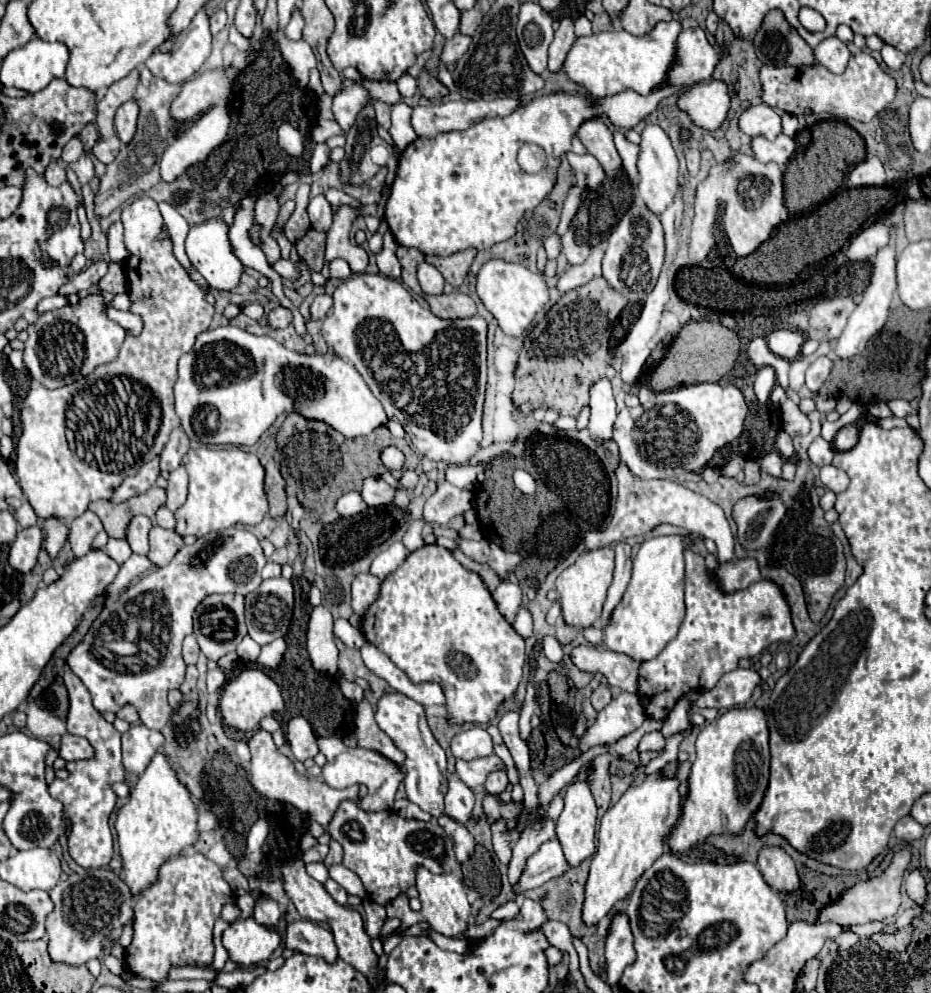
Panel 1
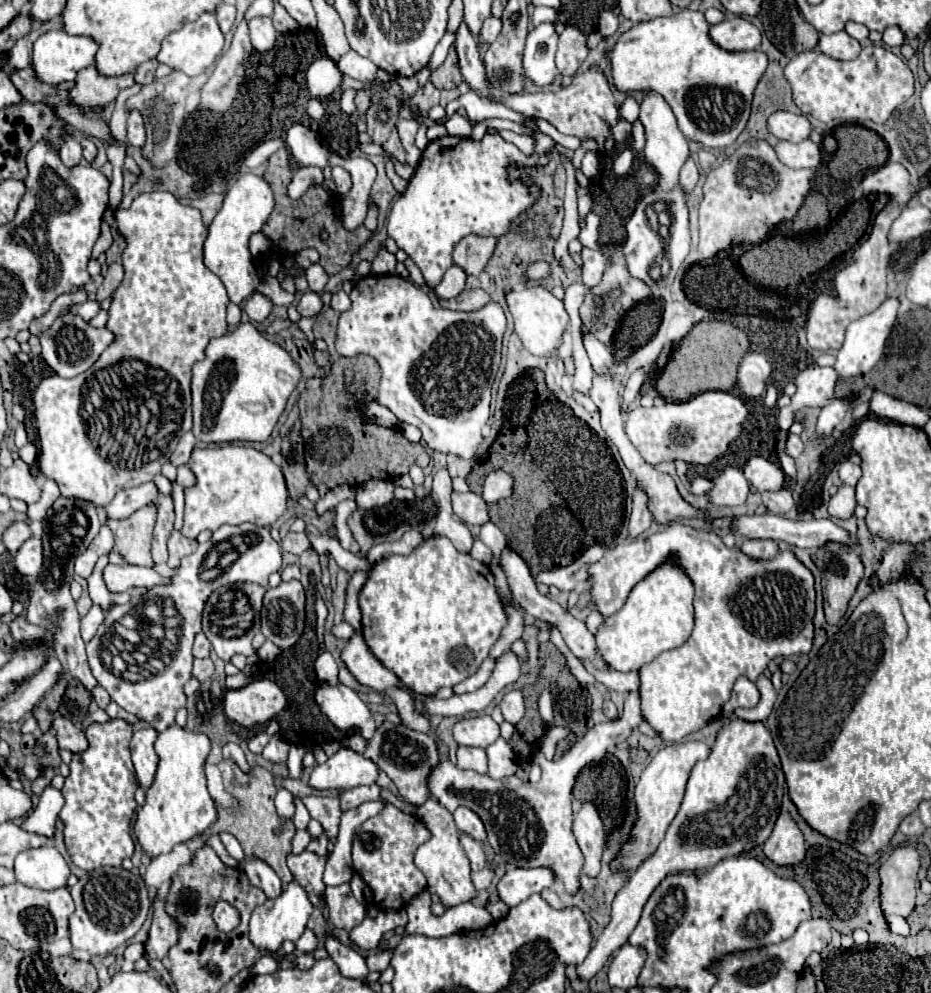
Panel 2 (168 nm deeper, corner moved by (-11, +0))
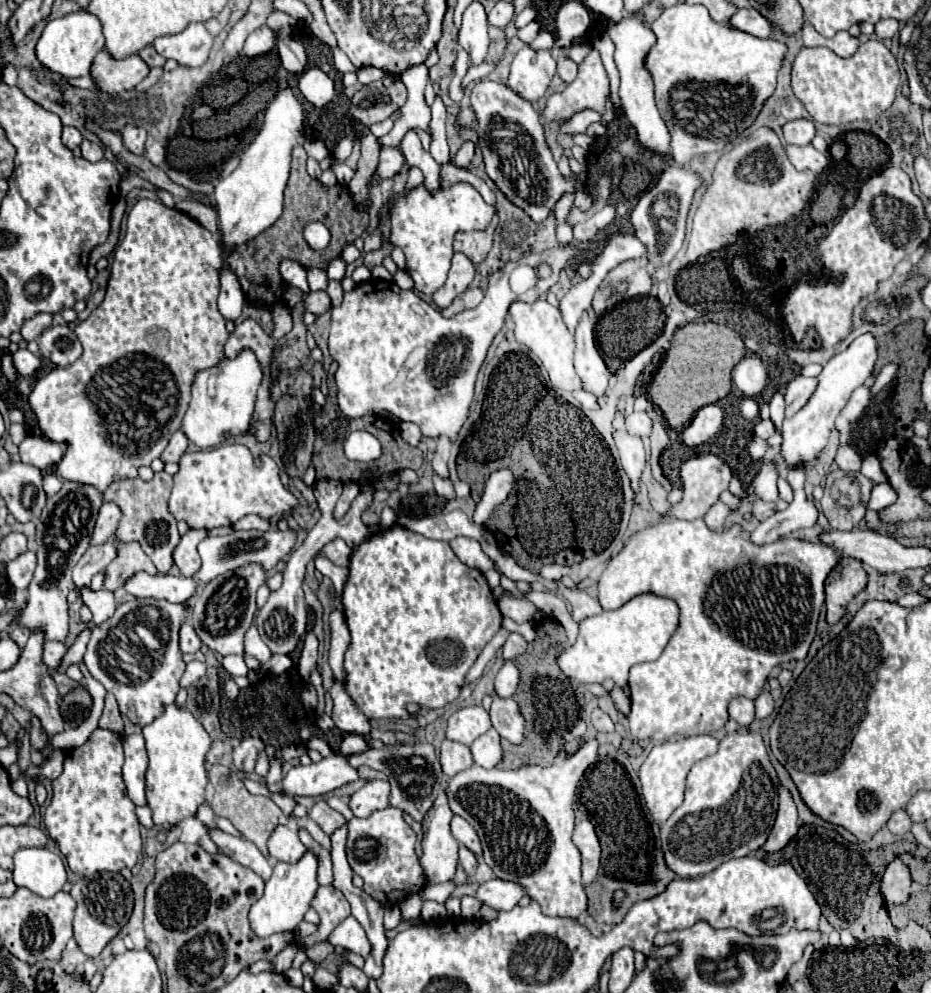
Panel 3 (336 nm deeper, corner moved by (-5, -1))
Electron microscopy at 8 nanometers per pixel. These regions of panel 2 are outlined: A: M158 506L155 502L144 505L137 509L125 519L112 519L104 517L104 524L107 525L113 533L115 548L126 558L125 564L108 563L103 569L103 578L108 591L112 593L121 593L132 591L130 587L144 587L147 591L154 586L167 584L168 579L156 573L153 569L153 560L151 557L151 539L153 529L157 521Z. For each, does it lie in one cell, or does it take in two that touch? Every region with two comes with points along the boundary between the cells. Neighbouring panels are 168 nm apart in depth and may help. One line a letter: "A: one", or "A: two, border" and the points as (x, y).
A: two, border (127, 563), (140, 565), (152, 568)

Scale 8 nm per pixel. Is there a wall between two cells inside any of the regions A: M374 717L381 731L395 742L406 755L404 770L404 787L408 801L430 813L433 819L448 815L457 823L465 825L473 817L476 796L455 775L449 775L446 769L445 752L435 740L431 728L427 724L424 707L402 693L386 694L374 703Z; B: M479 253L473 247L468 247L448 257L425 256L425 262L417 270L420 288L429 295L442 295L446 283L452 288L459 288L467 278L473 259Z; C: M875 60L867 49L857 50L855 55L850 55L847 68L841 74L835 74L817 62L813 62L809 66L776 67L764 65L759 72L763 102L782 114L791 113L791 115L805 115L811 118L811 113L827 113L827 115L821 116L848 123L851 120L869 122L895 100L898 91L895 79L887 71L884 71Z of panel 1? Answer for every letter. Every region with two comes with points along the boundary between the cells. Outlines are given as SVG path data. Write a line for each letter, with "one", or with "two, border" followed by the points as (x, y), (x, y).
A: two, border (449, 775), (444, 796), (444, 813)
B: two, border (425, 262), (432, 264), (446, 282)
C: one

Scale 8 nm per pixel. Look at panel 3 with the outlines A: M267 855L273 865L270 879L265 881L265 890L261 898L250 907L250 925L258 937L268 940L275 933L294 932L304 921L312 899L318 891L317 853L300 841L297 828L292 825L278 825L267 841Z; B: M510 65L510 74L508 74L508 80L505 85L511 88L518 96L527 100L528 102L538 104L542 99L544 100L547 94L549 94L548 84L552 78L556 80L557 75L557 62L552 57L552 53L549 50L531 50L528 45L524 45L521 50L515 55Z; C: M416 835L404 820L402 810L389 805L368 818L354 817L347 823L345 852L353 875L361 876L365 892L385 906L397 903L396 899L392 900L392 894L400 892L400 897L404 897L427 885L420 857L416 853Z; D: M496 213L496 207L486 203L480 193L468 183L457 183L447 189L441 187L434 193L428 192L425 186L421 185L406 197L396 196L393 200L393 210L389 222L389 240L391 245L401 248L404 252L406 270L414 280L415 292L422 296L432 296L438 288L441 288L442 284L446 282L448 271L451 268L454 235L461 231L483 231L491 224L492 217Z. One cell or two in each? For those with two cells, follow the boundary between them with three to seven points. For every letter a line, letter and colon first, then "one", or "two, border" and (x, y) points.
A: two, border (307, 847), (301, 856), (293, 862), (274, 861)
B: one
C: one
D: one

